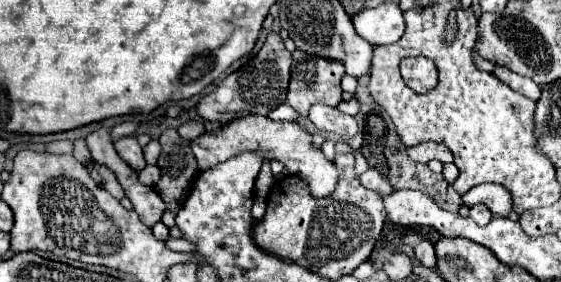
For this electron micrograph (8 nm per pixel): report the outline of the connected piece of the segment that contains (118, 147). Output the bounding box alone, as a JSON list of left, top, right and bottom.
[115,135,147,171]

